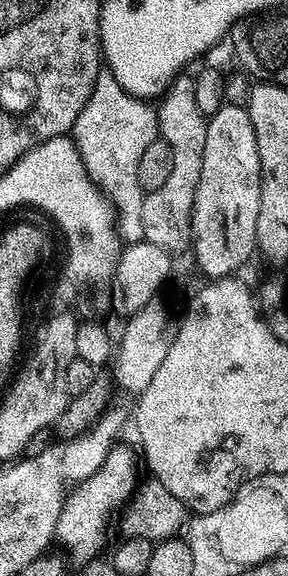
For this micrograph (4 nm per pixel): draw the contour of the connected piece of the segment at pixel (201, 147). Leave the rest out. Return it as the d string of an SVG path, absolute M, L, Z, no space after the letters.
M184 77L174 79L158 102L159 137L170 144L170 153L174 155L172 171L162 188L145 194L142 204L142 223L147 242L167 250L172 256L176 256L179 250L192 246L192 209L198 180L202 176L202 152L206 152L208 127L208 118L198 112L194 77Z

